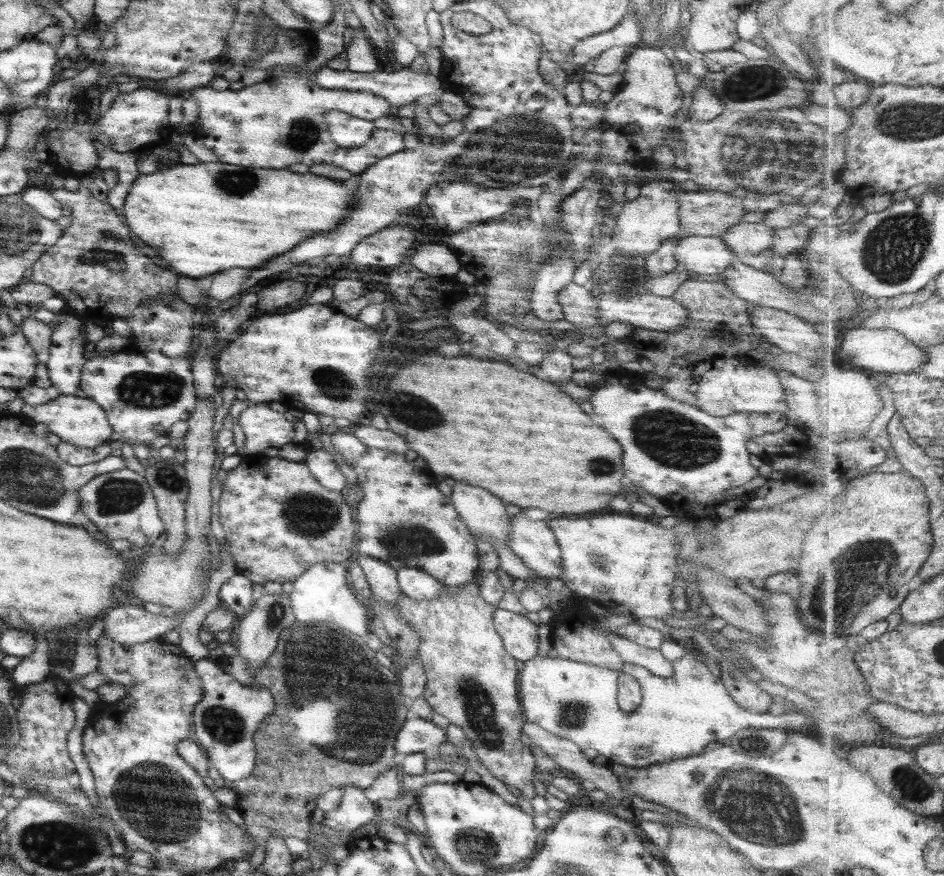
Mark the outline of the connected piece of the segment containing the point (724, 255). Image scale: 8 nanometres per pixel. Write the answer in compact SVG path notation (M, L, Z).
M685 236L675 245L676 264L696 274L723 272L737 258L720 237Z

